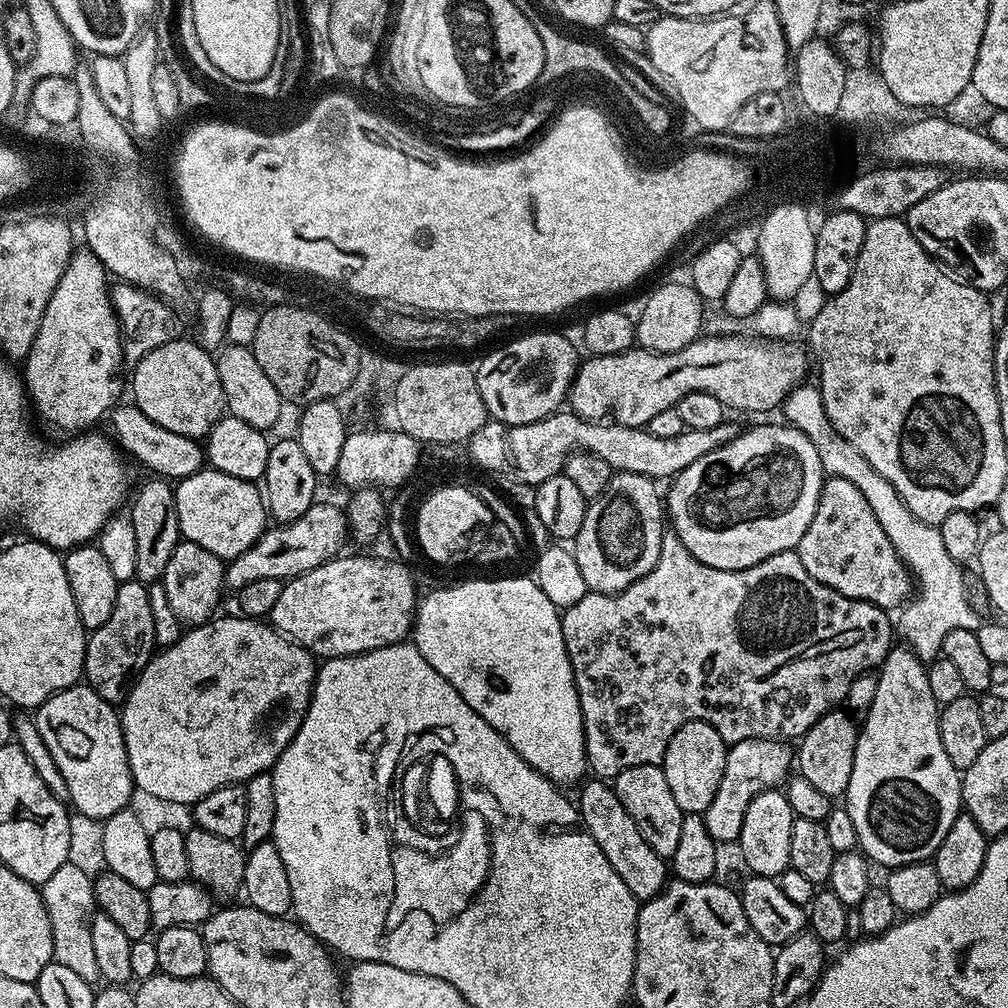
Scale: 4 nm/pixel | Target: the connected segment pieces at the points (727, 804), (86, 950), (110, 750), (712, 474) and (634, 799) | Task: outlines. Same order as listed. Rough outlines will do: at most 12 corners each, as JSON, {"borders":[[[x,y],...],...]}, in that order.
{"borders":[[[782,740],[729,747],[702,813],[717,845],[739,841],[746,806],[789,779]],[[75,862],[40,888],[53,961],[90,982],[100,971],[90,939],[98,909]],[[87,683],[35,709],[71,807],[103,822],[134,785],[120,717]],[[787,422],[741,431],[666,488],[698,562],[800,545],[826,477]],[[658,764],[614,777],[654,854],[678,850],[685,813]]]}

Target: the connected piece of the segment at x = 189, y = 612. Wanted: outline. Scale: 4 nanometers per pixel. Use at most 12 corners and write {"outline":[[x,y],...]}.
{"outline":[[181,539],[162,583],[181,625],[213,619],[226,564]]}

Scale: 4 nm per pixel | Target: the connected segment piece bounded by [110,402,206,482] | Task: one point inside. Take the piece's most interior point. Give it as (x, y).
(173, 456)

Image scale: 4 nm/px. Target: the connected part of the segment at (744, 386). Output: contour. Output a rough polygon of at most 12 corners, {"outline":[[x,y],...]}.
{"outline":[[707,336],[588,356],[567,403],[643,428],[686,394],[768,412],[805,383],[796,342]]}

